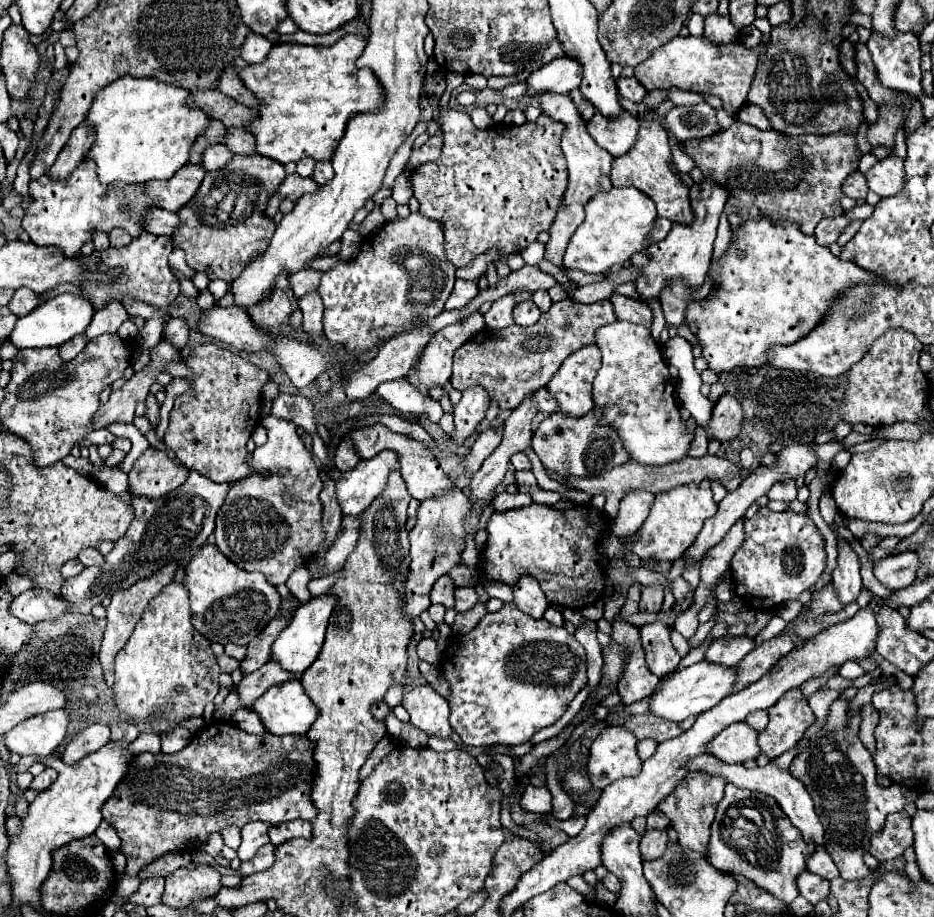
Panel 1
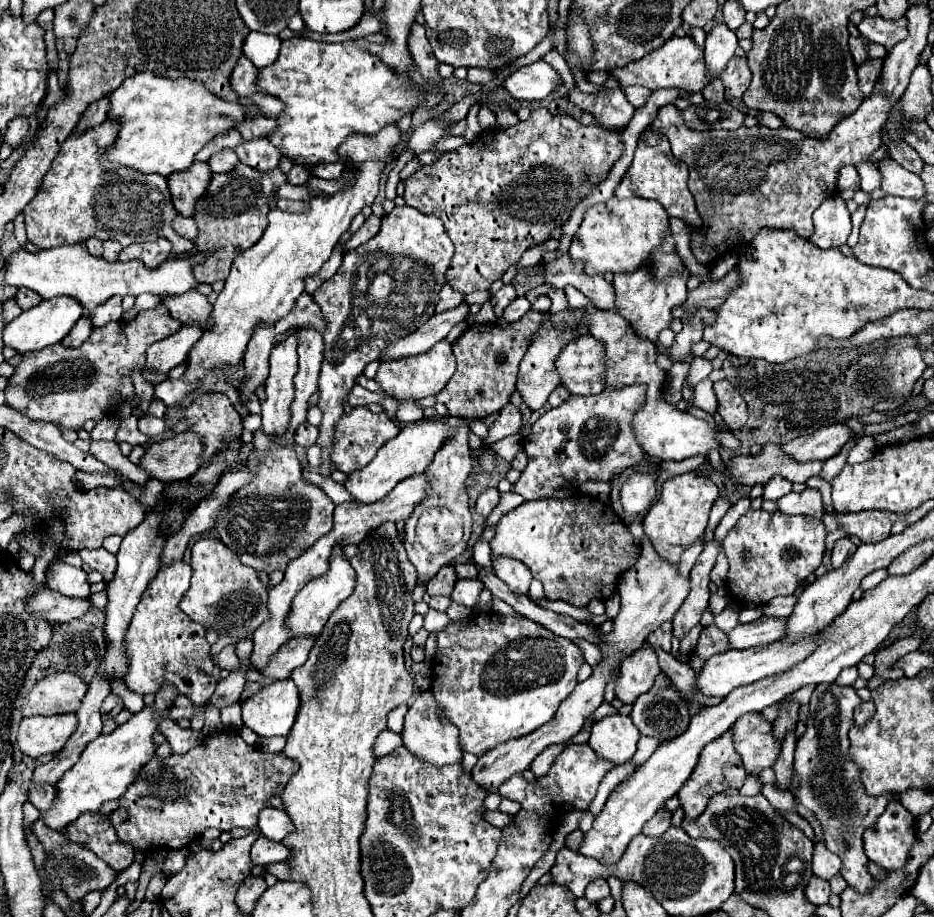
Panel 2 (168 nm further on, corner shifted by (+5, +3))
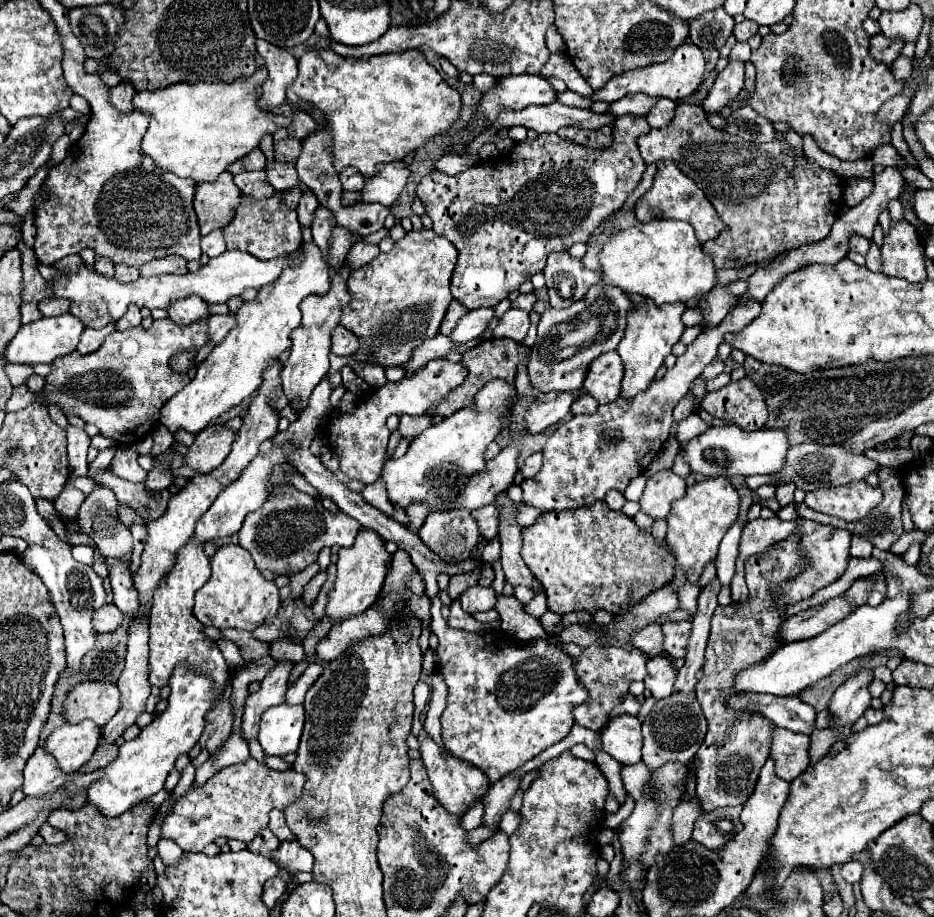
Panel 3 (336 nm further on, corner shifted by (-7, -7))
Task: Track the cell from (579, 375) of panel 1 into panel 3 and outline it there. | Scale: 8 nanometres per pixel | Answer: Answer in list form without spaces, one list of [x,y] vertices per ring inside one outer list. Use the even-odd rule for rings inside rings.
[[[616,351],[600,355],[596,363],[592,363],[584,387],[598,403],[612,403],[620,395],[620,383],[622,383],[624,367],[622,359]]]

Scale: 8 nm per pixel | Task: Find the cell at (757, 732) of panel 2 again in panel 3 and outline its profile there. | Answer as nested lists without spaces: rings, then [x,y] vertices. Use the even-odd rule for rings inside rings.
[[[776,727],[770,755],[776,759],[780,779],[792,781],[810,765],[810,737]]]

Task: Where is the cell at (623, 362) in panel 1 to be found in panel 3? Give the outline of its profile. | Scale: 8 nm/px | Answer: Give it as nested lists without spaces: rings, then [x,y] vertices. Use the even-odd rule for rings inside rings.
[[[724,425],[724,427],[710,427],[706,433],[694,437],[688,445],[680,449],[688,465],[694,473],[704,477],[718,477],[718,475],[770,475],[778,473],[784,465],[784,457],[790,449],[788,435],[782,429],[760,429],[760,431],[742,431],[738,425]],[[720,451],[724,455],[722,463],[714,461],[714,453]]]

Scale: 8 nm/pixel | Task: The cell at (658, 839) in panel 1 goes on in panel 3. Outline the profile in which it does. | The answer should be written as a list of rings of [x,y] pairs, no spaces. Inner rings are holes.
[[[682,801],[672,817],[672,833],[676,839],[676,845],[684,845],[692,837],[692,829],[696,819],[702,815],[702,807],[692,801]]]

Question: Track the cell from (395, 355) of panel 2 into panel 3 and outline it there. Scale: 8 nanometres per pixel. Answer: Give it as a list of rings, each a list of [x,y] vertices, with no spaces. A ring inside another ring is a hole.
[[[494,309],[468,311],[456,325],[456,331],[452,331],[450,339],[456,343],[468,343],[472,339],[478,339],[482,335],[482,331],[486,331],[486,327],[492,319],[494,319]]]

